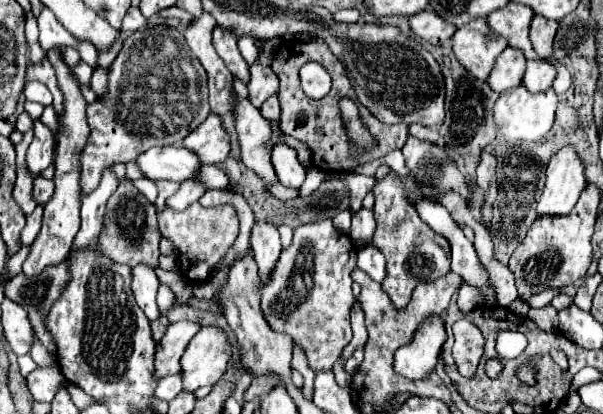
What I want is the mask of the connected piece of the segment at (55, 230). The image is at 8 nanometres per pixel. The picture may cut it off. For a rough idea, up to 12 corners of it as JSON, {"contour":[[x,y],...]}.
{"contour":[[61,47],[47,51],[63,93],[55,193],[22,265],[39,275],[79,231],[87,101]]}

